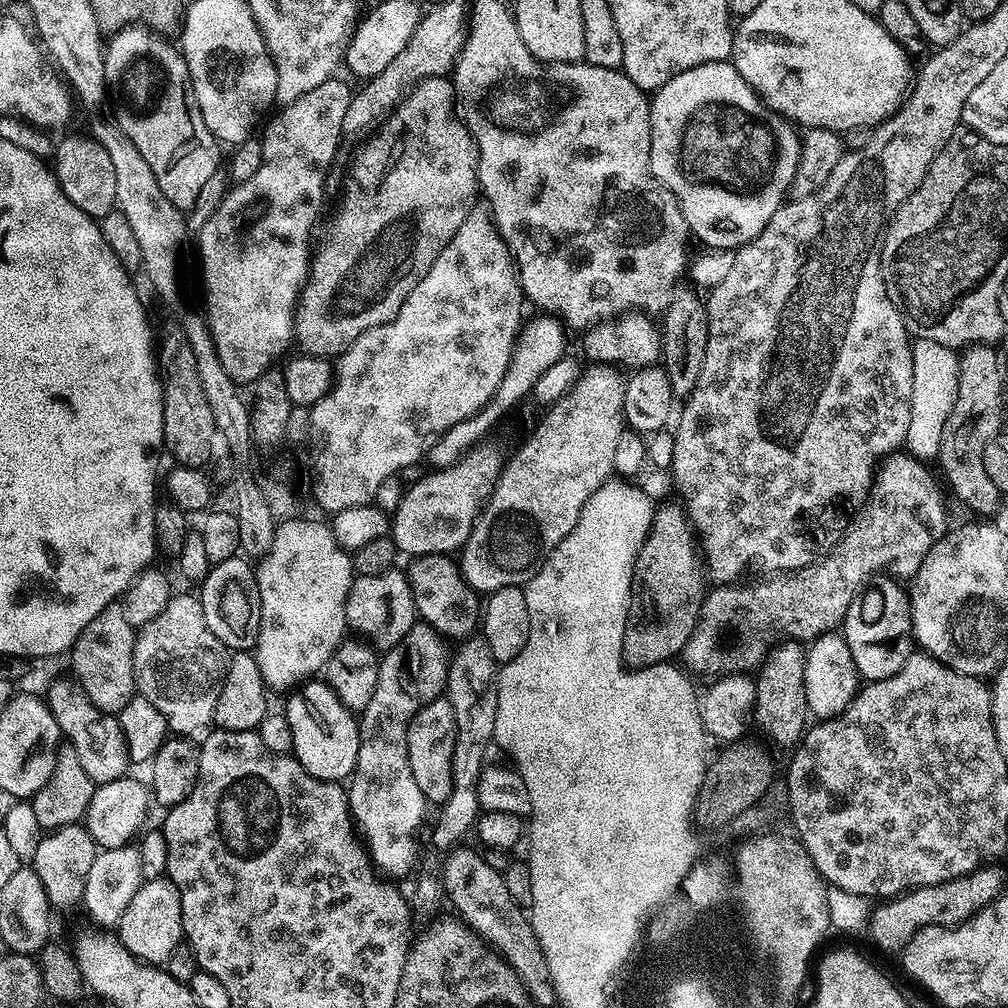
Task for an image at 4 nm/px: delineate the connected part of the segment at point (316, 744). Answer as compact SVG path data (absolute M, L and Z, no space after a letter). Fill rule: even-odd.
M320 678L309 679L288 693L282 714L290 724L291 755L315 780L347 781L356 768L360 741L360 725L352 709L345 706L330 685Z

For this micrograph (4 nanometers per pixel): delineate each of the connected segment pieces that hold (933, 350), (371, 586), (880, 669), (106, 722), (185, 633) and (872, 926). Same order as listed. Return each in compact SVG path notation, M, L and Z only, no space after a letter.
M929 340L911 341L912 365L914 366L914 390L910 398L910 430L904 444L907 451L925 462L939 457L942 429L954 402L958 398L958 374L960 373L960 356L953 349Z
M389 570L382 574L356 576L346 598L348 625L359 635L366 637L369 643L379 651L385 652L399 644L401 638L416 622L414 594L410 582L403 571Z
M890 578L881 579L878 587L884 598L882 618L873 625L848 622L842 628L844 641L850 646L850 654L854 654L854 666L859 670L861 677L868 682L885 680L890 678L890 674L898 674L898 670L902 670L902 662L906 662L906 658L914 651L909 593L905 589L903 592L900 589L903 587Z
M72 678L54 681L48 688L46 703L58 722L63 739L78 754L78 762L82 762L82 770L90 774L93 784L99 786L114 782L129 771L128 744L119 719L107 712L100 712L98 706L90 702L79 682Z
M173 595L166 607L136 632L134 678L137 693L149 699L164 719L170 718L170 723L167 724L169 733L185 738L199 737L202 734L202 726L206 726L206 722L214 722L210 718L210 714L216 714L216 710L210 710L216 708L212 702L218 702L218 698L214 698L214 686L224 685L229 659L229 649L213 634L210 626L206 626L206 614L199 599L195 595Z
M985 866L962 879L935 884L926 888L914 888L887 902L880 902L867 917L866 933L884 952L899 953L914 938L918 930L930 927L955 926L968 920L1005 891L1004 876L996 866Z

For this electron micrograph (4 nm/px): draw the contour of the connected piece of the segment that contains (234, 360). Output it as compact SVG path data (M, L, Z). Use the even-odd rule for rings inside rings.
M333 78L322 82L322 86L314 86L314 90L306 90L294 102L283 105L280 113L268 124L268 129L262 135L264 145L264 161L262 166L258 166L258 174L254 174L249 180L241 180L229 191L228 195L211 209L208 221L200 228L200 264L204 267L204 296L208 299L208 314L206 321L213 342L216 344L218 358L221 359L222 366L225 367L226 374L230 376L237 386L244 384L251 385L263 372L269 371L272 364L294 340L294 317L296 315L296 302L300 298L300 289L304 287L304 282L310 274L310 255L308 256L308 231L312 228L312 223L316 220L316 211L324 204L324 175L328 172L328 167L332 164L332 159L336 156L336 151L340 148L340 140L344 136L343 118L346 110L350 107L350 102L354 95L353 89L348 89L340 81L340 78Z

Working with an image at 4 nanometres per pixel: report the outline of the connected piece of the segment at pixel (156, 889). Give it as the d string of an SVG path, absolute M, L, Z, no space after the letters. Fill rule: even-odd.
M145 880L141 884L120 918L118 935L124 949L137 960L151 966L167 965L170 954L184 940L182 902L171 880Z

